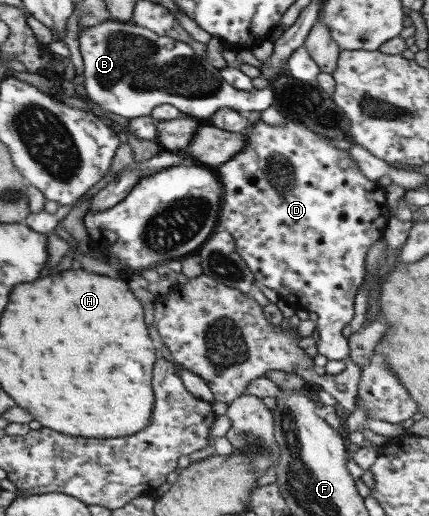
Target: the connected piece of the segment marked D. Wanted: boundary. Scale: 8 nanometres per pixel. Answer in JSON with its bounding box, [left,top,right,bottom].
[215,120,390,360]

